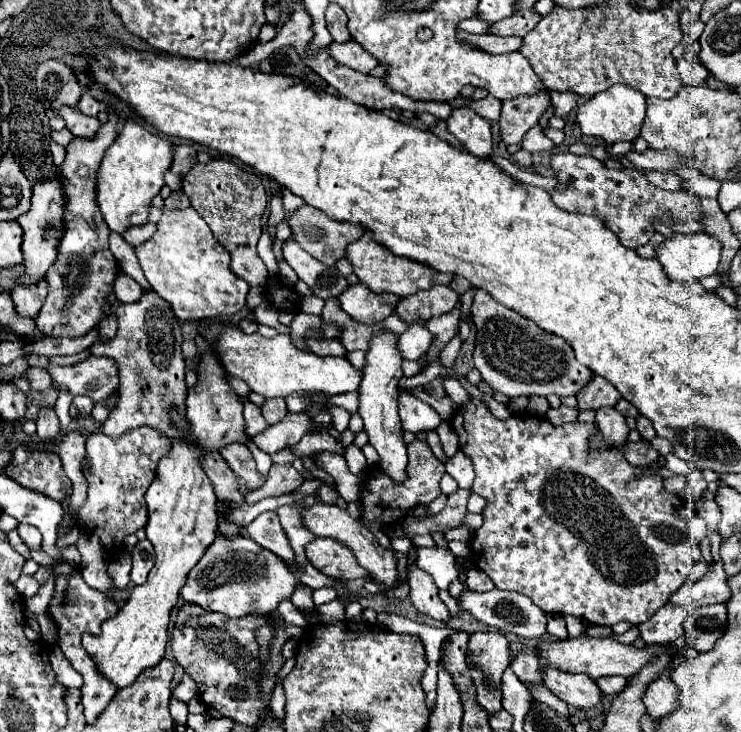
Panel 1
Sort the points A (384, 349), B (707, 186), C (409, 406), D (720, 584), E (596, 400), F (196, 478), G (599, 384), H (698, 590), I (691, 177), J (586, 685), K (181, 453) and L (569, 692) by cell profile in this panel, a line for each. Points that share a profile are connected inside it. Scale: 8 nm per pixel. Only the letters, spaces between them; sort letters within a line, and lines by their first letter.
A
B I
C
D H
E G
F K
J L

